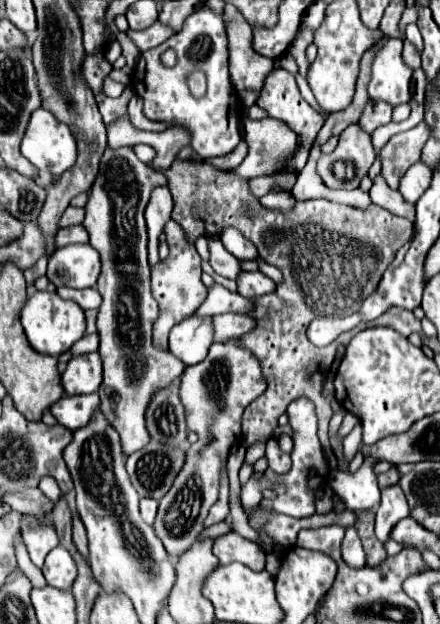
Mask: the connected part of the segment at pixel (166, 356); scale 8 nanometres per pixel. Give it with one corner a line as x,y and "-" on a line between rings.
106,147
102,159
100,159
100,171
98,177
88,193
86,203
86,219
84,229
90,233
90,245
100,253
102,259
102,273
98,277
96,289
102,295
102,305
98,311
98,333
100,333
100,357
104,363
104,381
100,385
100,401
102,411
110,425
120,433
124,453
130,455
138,449
142,449
150,437
144,425
144,409
148,407
154,391
168,387
172,379
180,377
184,371
184,363
178,361
168,349
158,349
152,339
152,325
158,317
158,305
154,295
150,293
150,267
148,267
148,251
146,251
146,221
144,221
144,207
148,203
150,191
156,185
164,185
166,177
162,173
156,173
148,169
146,163
142,163
132,147

